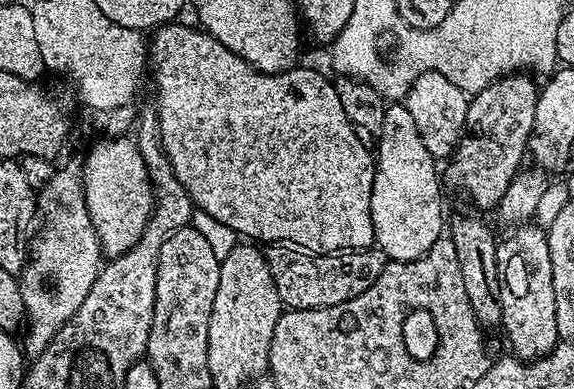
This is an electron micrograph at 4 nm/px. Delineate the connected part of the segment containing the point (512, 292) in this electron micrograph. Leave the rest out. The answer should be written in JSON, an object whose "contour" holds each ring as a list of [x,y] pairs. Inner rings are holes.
{"contour":[[[534,224],[517,227],[506,239],[498,242],[496,264],[500,284],[500,304],[502,305],[501,333],[506,333],[510,341],[513,357],[524,362],[535,362],[544,358],[558,347],[558,325],[556,324],[556,300],[558,289],[552,284],[552,256],[546,239],[547,231]]]}

